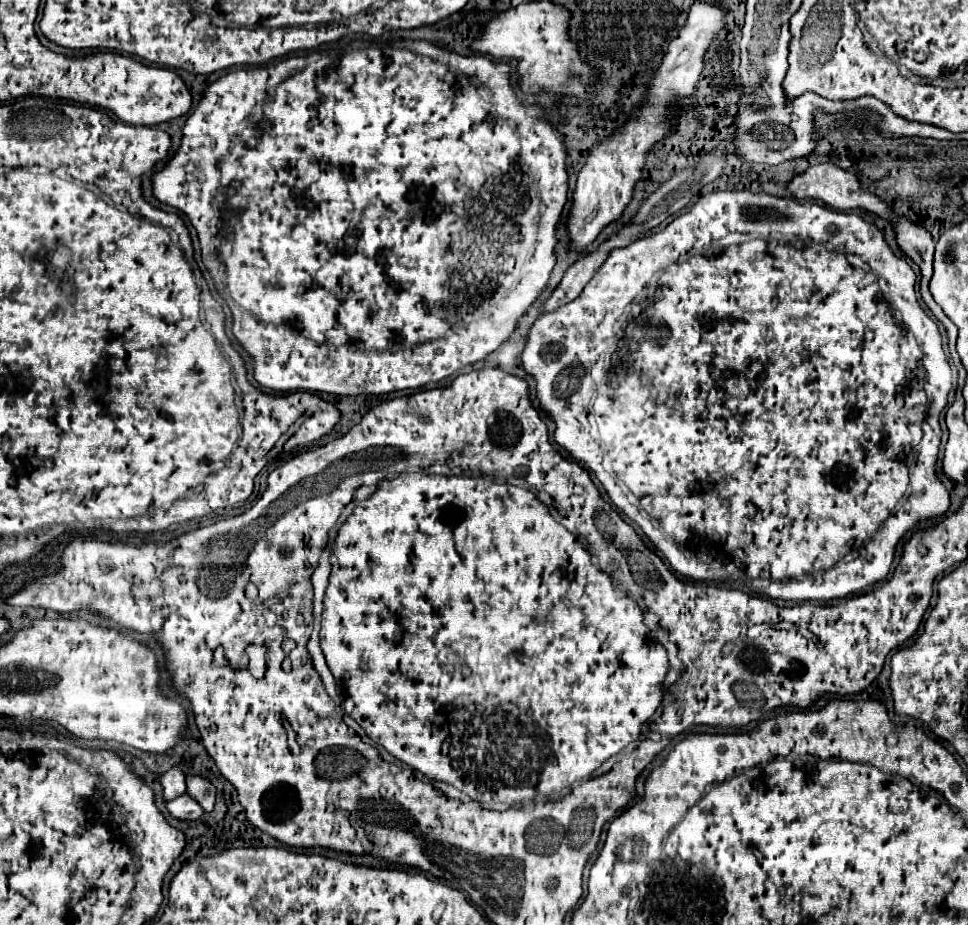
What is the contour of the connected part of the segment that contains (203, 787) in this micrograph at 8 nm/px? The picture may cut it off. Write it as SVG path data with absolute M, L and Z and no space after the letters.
M189 775L187 777L187 793L193 799L197 799L205 811L213 809L215 797L217 797L217 789L209 779L205 779L201 775Z

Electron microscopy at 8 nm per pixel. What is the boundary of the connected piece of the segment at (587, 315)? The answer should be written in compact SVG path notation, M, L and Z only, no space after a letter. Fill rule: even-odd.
M711 193L701 197L689 213L673 219L665 229L649 233L629 243L627 247L613 249L577 299L573 299L565 307L559 307L555 313L543 313L531 325L525 349L521 353L521 365L523 371L535 379L539 405L555 423L553 439L563 449L567 449L573 459L585 463L585 467L595 473L615 507L641 527L641 531L651 539L657 549L661 549L661 553L667 557L677 573L695 581L711 581L713 577L717 585L741 583L745 585L743 591L751 595L763 595L783 601L843 599L851 593L867 589L877 581L883 581L883 575L889 573L895 559L895 547L899 539L907 531L915 529L919 523L937 519L949 509L949 493L939 481L935 465L941 441L939 413L947 405L947 393L951 389L951 367L943 353L941 335L935 321L929 319L929 315L917 301L915 281L915 271L905 261L905 257L897 257L893 253L881 229L875 223L867 223L855 213L833 211L815 201L797 201L767 193ZM798 226L812 226L813 235L795 233L793 237L786 237L786 234L779 239L772 237L773 230L777 228L798 230ZM905 323L913 327L913 333ZM645 365L647 375L639 377L639 369L645 369ZM925 391L931 399L929 415ZM915 448L919 449L916 462L909 468L909 455ZM851 551L853 555L849 557L849 563L839 562Z

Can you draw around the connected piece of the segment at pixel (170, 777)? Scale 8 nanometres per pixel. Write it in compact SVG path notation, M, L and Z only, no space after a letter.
M173 767L161 775L161 785L163 785L165 799L171 801L171 799L179 797L181 793L185 793L185 773L181 769Z

